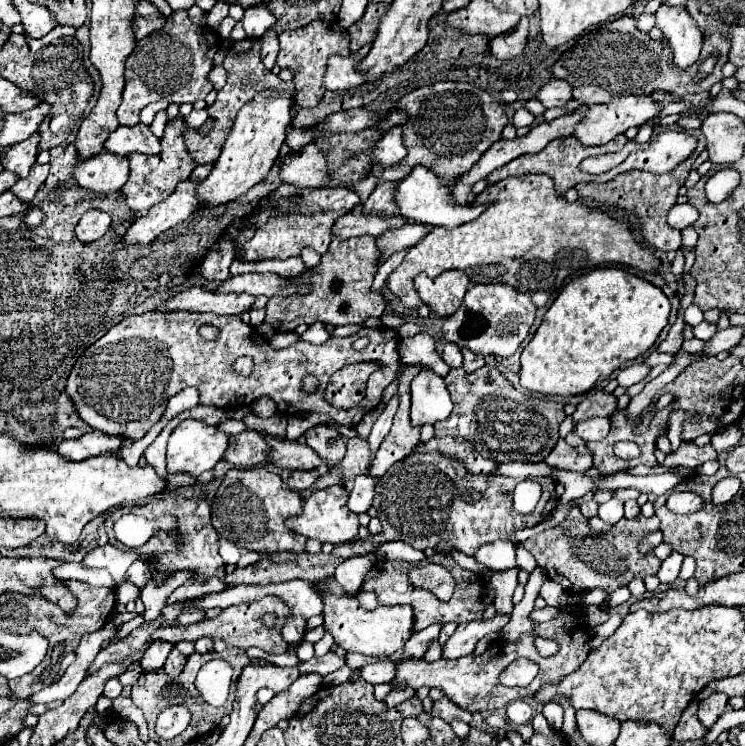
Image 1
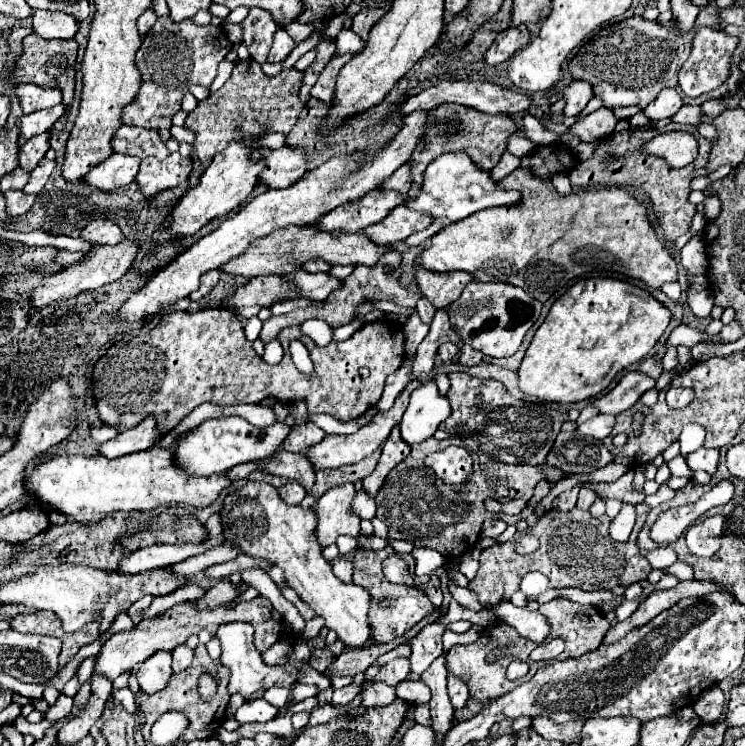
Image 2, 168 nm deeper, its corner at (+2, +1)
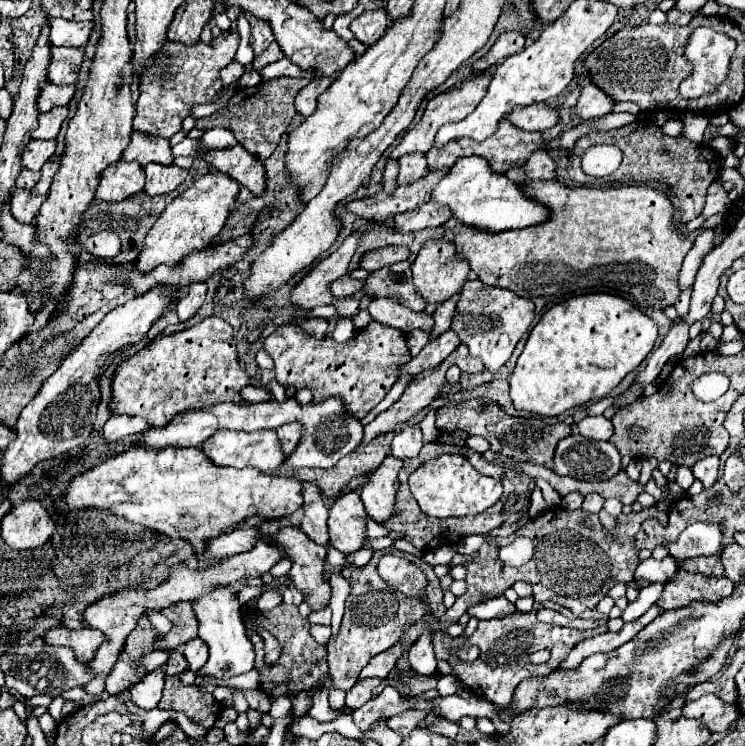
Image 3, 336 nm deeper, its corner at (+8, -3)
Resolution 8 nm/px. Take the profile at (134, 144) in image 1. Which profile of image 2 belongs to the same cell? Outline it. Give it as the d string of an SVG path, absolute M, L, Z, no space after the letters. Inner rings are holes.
M122 126L114 136L112 148L114 152L138 156L138 158L156 156L162 160L168 156L168 150L160 140L160 134L156 130L138 128L138 126Z

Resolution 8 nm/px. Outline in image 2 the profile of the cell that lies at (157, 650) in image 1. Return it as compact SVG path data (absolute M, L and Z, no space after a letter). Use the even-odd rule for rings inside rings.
M158 652L150 656L146 662L140 664L136 678L138 686L144 694L156 694L168 686L168 680L172 676L172 656L170 652Z

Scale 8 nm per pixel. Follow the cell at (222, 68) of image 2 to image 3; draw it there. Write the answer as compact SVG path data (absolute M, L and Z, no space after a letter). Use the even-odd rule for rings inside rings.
M230 62L226 68L220 70L220 80L222 80L224 88L226 88L226 86L232 86L242 74L244 74L244 66L238 64L238 62Z

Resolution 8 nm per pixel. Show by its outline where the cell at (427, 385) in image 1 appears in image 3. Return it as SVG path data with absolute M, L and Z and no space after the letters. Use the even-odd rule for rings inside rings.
M406 424L392 440L392 454L400 460L414 458L420 454L420 448L424 446L422 430L418 424Z

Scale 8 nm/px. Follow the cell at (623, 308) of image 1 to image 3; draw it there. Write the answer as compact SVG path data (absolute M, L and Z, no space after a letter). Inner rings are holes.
M606 292L572 296L570 300L552 306L532 328L526 346L516 362L516 368L510 376L512 404L518 410L536 412L542 416L558 416L574 406L604 398L612 392L612 388L620 384L620 380L628 372L636 370L640 362L652 352L656 336L658 336L658 324L622 296Z

